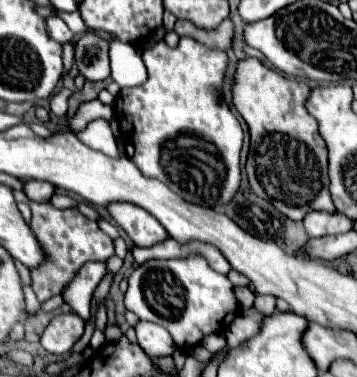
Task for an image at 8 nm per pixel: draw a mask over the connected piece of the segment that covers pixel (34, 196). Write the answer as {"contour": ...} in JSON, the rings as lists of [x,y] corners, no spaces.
{"contour":[[[29,180],[29,182],[23,182],[23,192],[31,202],[49,202],[55,192],[55,186],[41,180]]]}

